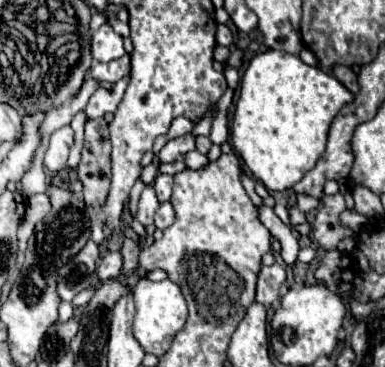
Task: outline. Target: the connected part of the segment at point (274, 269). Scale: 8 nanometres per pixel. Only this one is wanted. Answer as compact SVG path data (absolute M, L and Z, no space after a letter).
M281 264L261 266L257 276L257 302L271 306L277 300L277 290L285 282L285 268Z

